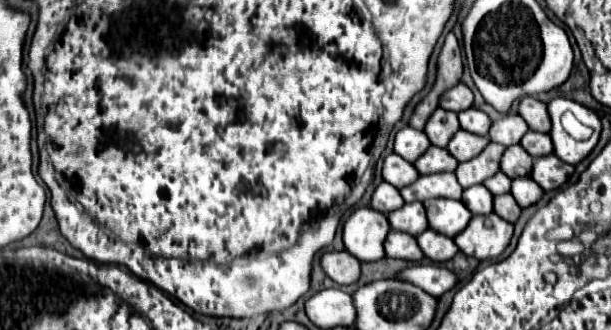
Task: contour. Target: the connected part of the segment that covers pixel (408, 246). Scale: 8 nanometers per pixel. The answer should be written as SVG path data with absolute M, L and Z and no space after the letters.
M391 229L387 239L385 239L385 255L395 257L395 259L405 259L405 261L421 261L423 253L415 241L413 235L395 231Z

